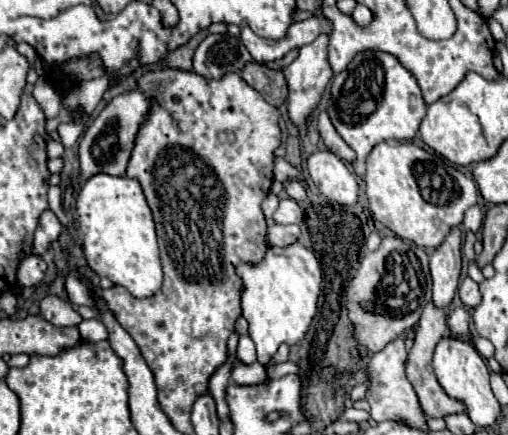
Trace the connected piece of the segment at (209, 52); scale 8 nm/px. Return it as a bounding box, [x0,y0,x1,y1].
[194,35,254,79]

